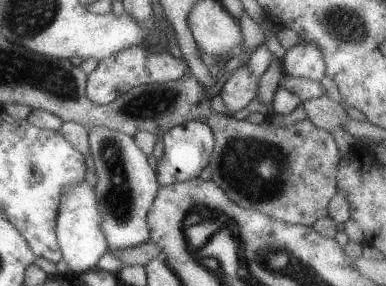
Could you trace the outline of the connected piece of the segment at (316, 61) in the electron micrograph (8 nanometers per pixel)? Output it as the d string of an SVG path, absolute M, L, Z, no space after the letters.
M300 42L282 57L283 71L289 76L320 82L326 75L323 53L312 42Z

